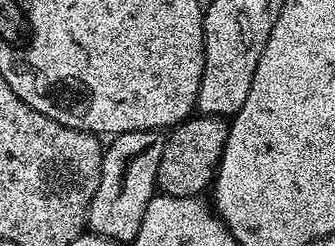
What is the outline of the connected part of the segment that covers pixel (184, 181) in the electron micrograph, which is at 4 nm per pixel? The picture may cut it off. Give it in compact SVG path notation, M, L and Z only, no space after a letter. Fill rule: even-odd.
M212 114L190 116L184 122L177 123L168 131L163 160L159 160L157 190L162 194L184 198L196 198L202 192L208 191L213 179L217 177L217 167L221 164L228 135L226 119L215 118Z

